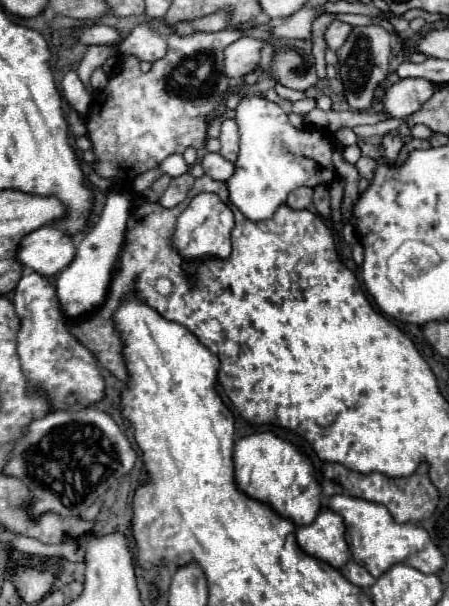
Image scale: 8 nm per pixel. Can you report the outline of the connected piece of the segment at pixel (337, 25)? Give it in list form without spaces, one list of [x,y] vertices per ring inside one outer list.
[[[336,19],[336,21],[328,27],[328,31],[326,31],[326,43],[328,43],[328,47],[330,47],[332,51],[340,49],[340,47],[346,43],[350,31],[352,31],[352,25],[342,23],[342,21]]]

